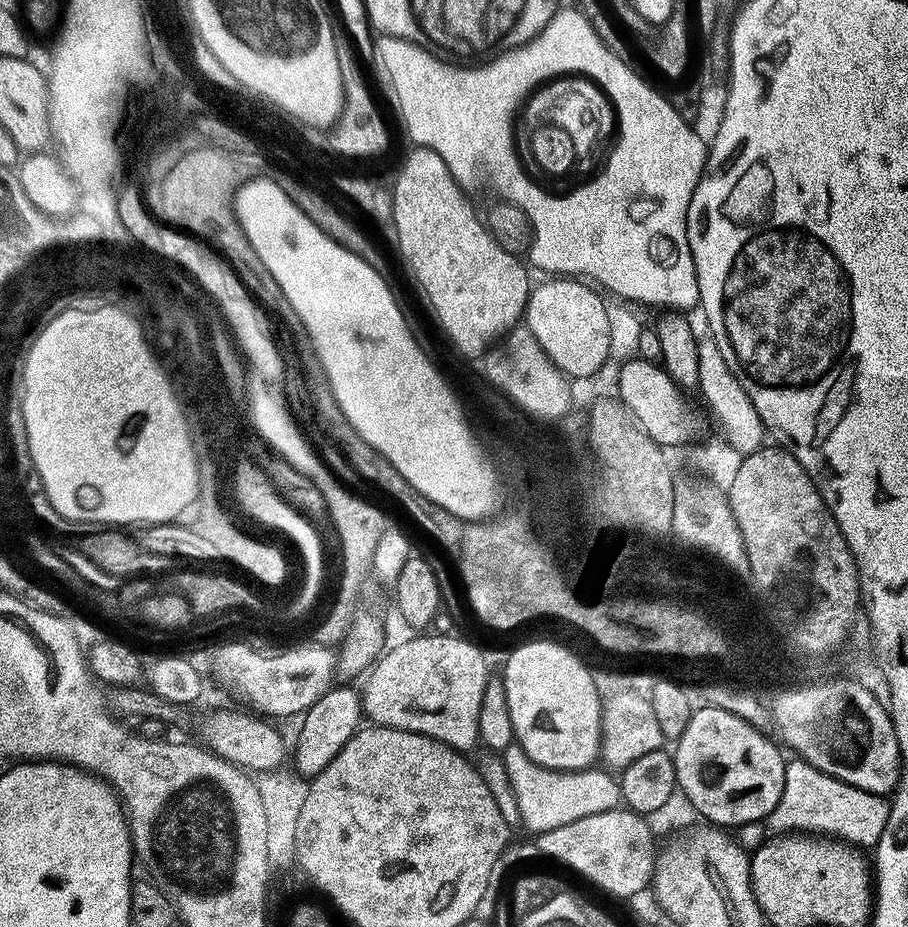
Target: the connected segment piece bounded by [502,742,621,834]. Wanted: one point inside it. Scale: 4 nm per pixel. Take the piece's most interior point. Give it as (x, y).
(546, 799)

